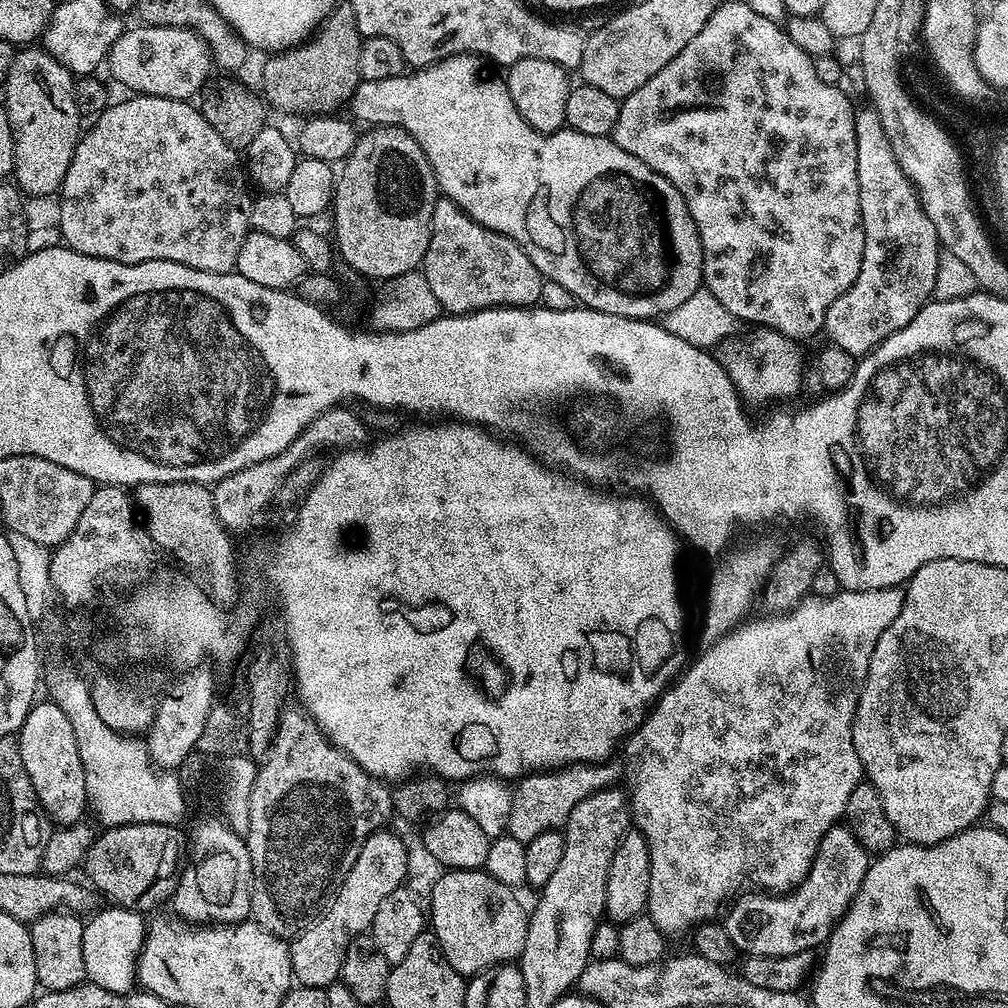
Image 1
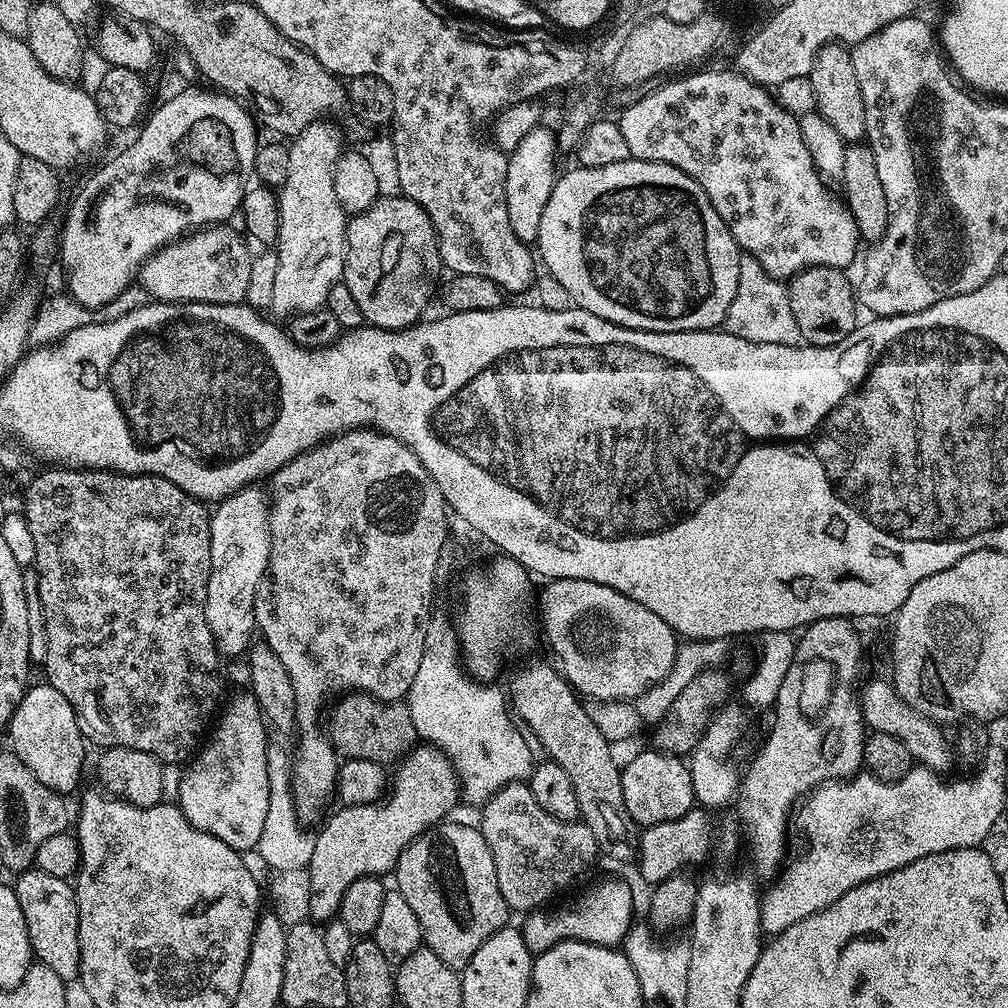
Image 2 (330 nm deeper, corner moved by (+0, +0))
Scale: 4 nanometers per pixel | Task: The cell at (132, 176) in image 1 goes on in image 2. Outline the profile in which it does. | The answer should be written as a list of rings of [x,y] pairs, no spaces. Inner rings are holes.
[[[227,223],[199,229],[171,244],[165,244],[140,268],[138,284],[149,292],[153,301],[165,300],[175,304],[243,304],[247,298],[253,253],[248,253],[249,241],[239,236]]]

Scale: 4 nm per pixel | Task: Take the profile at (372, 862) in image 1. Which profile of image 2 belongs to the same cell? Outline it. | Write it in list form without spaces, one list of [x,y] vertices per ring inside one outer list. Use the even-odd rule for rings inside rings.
[[[417,746],[399,761],[395,769],[396,777],[390,780],[390,791],[384,799],[375,804],[359,804],[358,806],[340,806],[337,812],[315,833],[314,852],[307,867],[309,874],[309,917],[316,922],[327,922],[340,911],[342,894],[350,882],[358,882],[363,876],[383,877],[384,872],[391,873],[396,867],[398,858],[410,842],[418,839],[429,828],[436,827],[445,819],[444,816],[462,796],[462,785],[457,777],[455,767],[448,760],[442,749],[431,746]]]

